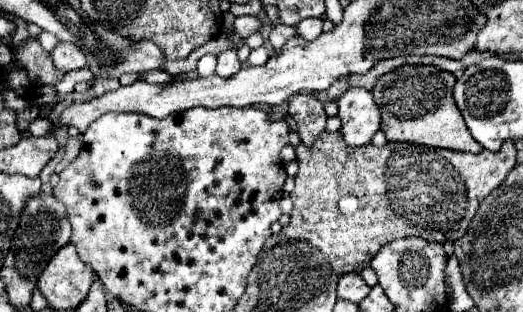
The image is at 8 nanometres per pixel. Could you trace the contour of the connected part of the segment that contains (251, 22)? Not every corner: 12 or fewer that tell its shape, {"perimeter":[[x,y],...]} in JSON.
{"perimeter":[[237,17],[233,33],[247,39],[261,27],[257,17]]}

